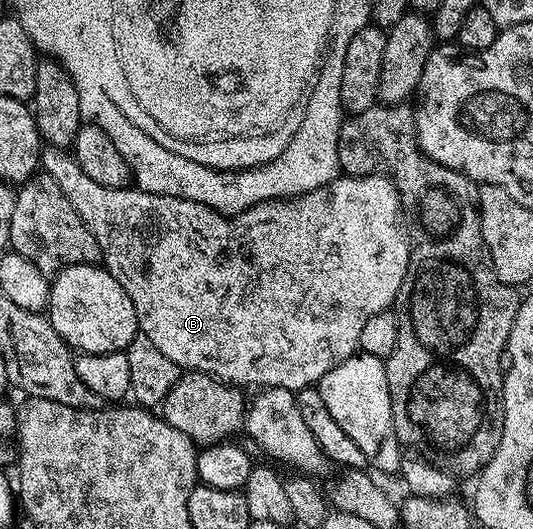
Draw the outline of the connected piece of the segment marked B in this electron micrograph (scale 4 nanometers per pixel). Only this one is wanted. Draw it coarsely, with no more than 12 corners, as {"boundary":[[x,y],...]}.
{"boundary":[[39,168],[178,368],[295,394],[394,307],[388,175],[235,216]]}

